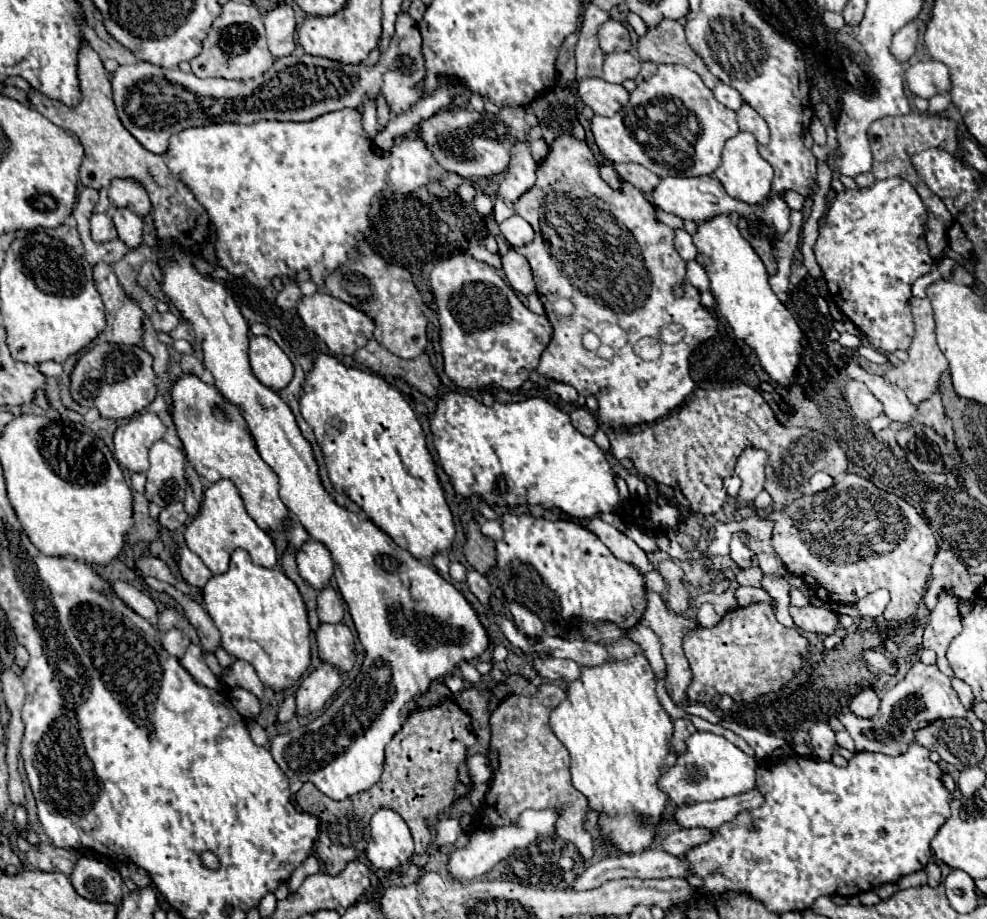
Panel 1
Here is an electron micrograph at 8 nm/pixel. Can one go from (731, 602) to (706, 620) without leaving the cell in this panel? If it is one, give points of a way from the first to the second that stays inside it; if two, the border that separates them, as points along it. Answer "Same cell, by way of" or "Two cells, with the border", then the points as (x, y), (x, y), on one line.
Two cells, with the border (695, 609), (700, 608), (703, 604), (711, 604), (715, 608), (715, 611), (718, 613), (718, 615), (723, 617)

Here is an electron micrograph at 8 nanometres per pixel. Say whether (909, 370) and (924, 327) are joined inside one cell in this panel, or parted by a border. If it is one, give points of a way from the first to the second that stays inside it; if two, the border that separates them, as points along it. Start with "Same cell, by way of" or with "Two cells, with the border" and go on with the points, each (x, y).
Same cell, by way of (925, 355)

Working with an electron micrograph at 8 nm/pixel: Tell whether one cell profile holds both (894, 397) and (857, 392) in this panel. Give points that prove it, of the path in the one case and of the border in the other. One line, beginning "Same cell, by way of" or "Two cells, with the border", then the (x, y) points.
Two cells, with the border (847, 379), (861, 381), (862, 383), (865, 383), (866, 387), (868, 387), (868, 389), (880, 400), (880, 403), (883, 405), (883, 412)

